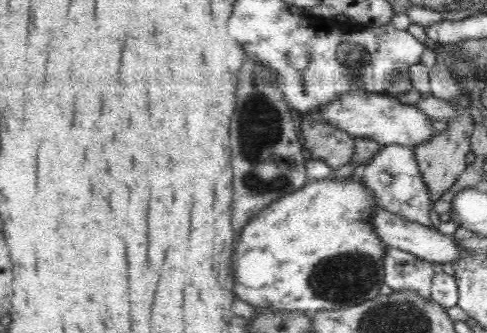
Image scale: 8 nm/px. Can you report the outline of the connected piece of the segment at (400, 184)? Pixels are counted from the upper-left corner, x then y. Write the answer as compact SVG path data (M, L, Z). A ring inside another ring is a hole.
M383 145L382 150L375 154L365 167L360 169L361 181L374 194L378 208L387 210L411 222L431 227L430 220L430 192L424 184L419 166L414 158L414 148L402 145ZM387 170L393 177L388 185L384 185L378 178L380 172Z

